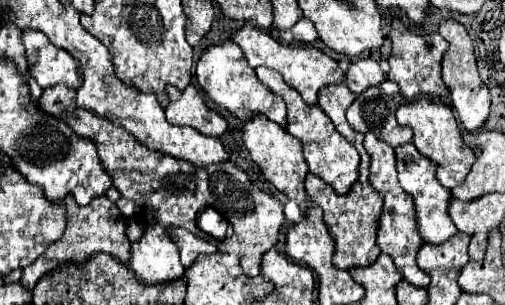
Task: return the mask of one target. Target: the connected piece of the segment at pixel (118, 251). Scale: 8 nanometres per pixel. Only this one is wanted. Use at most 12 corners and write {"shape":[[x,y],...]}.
{"shape":[[111,200],[75,206],[67,228],[23,268],[33,288],[45,272],[81,266],[95,252],[129,262],[127,218]]}

